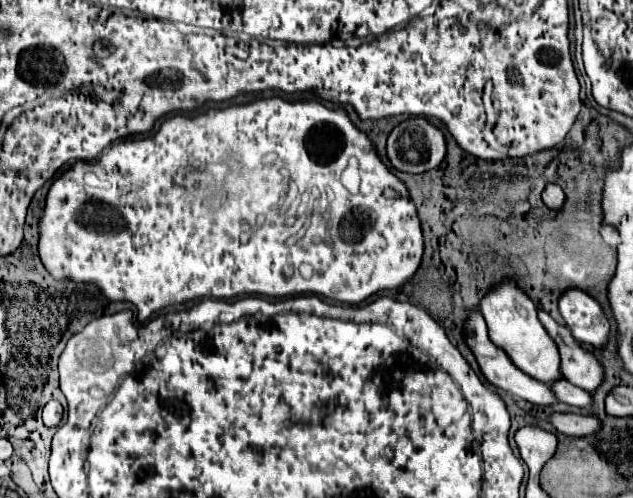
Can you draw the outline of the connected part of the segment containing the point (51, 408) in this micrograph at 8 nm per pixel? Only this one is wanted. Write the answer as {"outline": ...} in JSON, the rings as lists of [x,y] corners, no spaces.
{"outline":[[[49,401],[43,407],[43,423],[47,427],[57,427],[61,423],[61,417],[63,417],[63,407],[59,401]]]}

